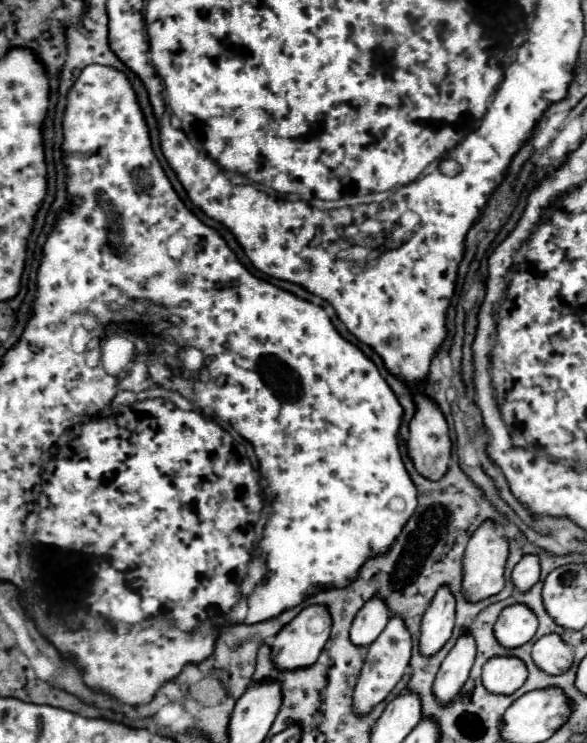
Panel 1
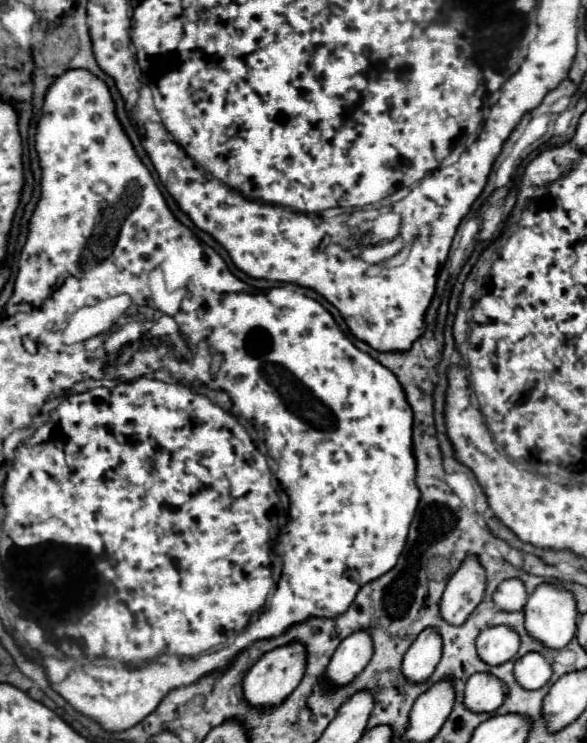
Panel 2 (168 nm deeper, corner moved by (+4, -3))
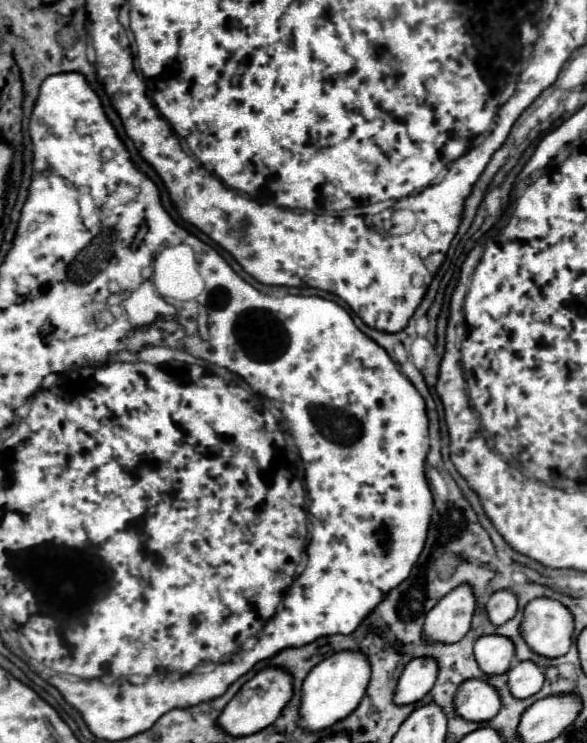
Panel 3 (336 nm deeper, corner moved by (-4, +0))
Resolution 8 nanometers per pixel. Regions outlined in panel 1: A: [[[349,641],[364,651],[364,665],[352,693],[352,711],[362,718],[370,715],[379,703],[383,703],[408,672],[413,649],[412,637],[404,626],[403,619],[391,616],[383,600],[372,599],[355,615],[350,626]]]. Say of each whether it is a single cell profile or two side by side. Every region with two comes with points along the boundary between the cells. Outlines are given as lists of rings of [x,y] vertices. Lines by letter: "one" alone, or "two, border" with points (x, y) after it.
A: two, border (391, 616), (380, 634), (363, 650)

